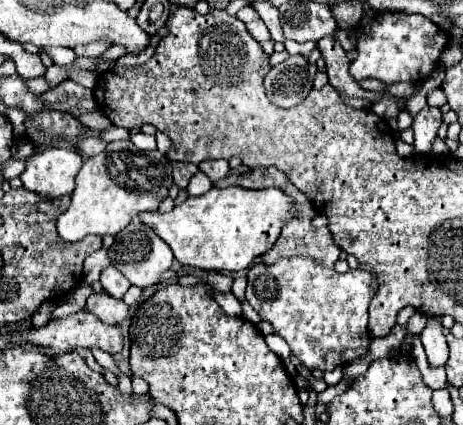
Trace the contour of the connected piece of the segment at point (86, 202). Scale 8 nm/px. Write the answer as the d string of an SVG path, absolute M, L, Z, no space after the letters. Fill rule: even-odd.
M117 140L105 148L105 154L83 162L71 194L71 206L57 218L57 232L65 242L79 242L89 234L115 236L139 212L155 212L161 200L167 198L169 184L173 184L173 178L165 156L157 150L141 154L129 140Z

